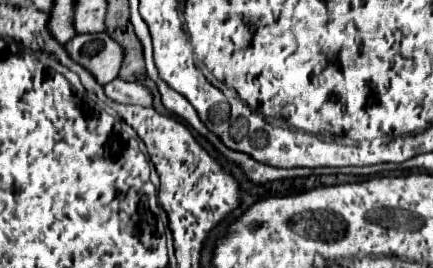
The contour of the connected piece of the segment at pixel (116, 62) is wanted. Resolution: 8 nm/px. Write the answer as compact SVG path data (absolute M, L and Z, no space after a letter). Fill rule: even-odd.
M106 32L78 34L64 48L74 62L82 64L96 78L98 84L104 86L118 76L124 52Z

